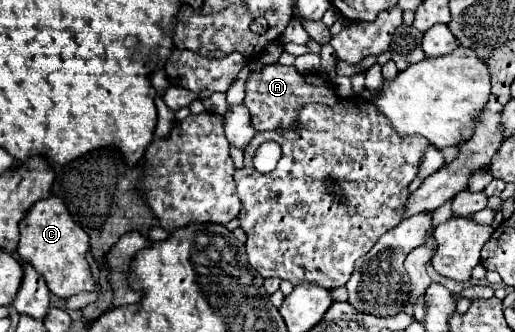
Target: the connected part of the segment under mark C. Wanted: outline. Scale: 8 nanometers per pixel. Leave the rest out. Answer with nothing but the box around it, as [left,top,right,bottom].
[18,196,96,298]

